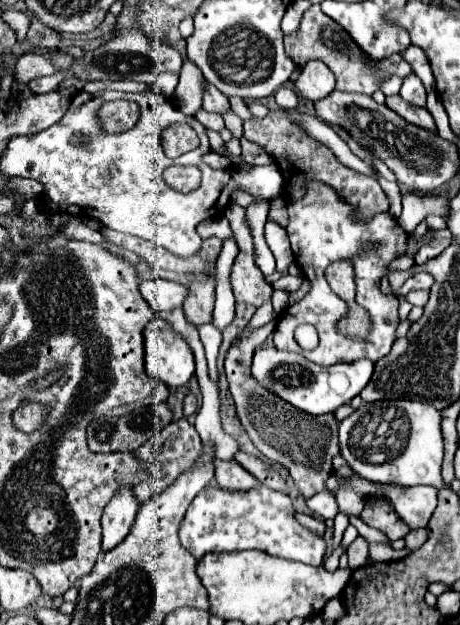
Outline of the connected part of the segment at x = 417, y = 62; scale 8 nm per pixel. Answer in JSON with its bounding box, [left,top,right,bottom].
[401,46,435,94]

